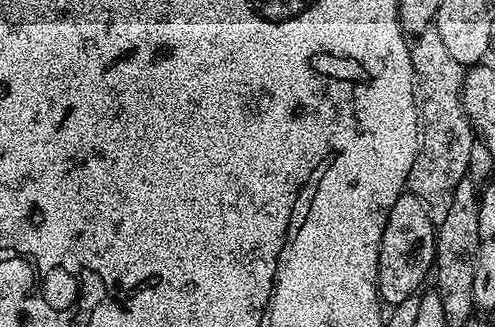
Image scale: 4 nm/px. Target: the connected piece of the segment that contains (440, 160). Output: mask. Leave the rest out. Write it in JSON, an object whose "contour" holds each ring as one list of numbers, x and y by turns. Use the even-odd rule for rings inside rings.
{"contour":[[426,29,413,40,410,46,410,58,414,64,414,88,418,99,420,114,420,140,418,154,412,163,412,171,406,184,408,192,416,195,435,223,441,223,452,207,456,187,467,180,470,172,468,158,472,155,472,143,476,134,462,102,462,84,466,78,466,69,456,63,440,39,438,30]]}

